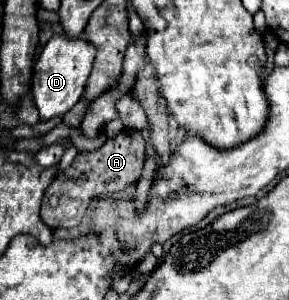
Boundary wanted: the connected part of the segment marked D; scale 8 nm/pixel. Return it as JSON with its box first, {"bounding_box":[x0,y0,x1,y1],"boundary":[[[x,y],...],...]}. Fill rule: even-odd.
{"bounding_box":[32,36,96,120],"boundary":[[[52,36],[44,46],[40,58],[34,64],[32,92],[34,102],[40,112],[40,120],[48,120],[52,116],[66,114],[82,96],[88,74],[92,70],[92,58],[96,56],[96,48],[84,38],[68,38],[68,36]]]}

